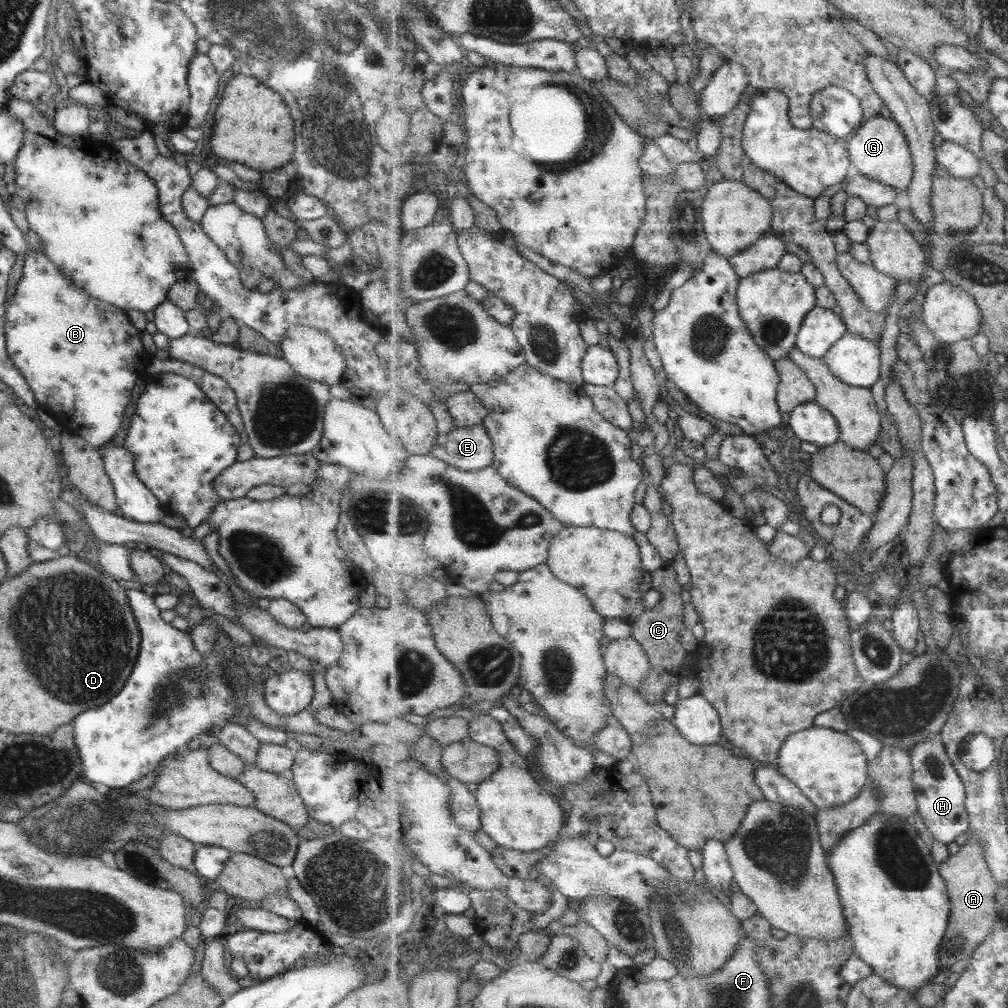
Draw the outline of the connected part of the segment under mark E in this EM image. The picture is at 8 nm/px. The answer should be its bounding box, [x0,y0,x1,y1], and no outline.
[432,425,495,471]

